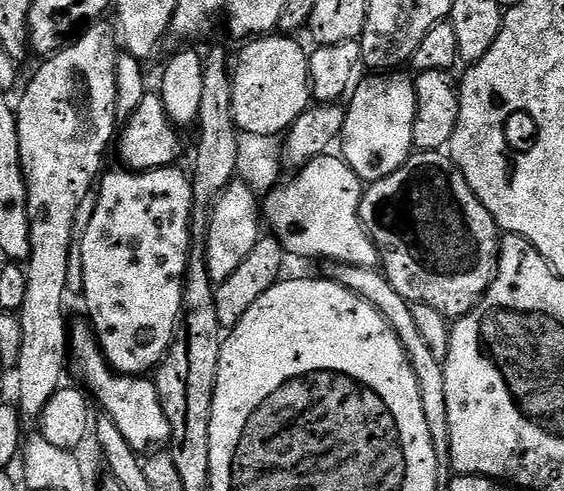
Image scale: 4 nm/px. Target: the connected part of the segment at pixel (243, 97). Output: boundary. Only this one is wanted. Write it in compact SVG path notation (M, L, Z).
M269 33L246 42L249 44L238 53L237 59L235 55L235 62L231 67L233 72L231 101L238 132L280 136L288 132L295 120L311 106L309 56L306 48L301 48L293 39L296 38L285 33Z

